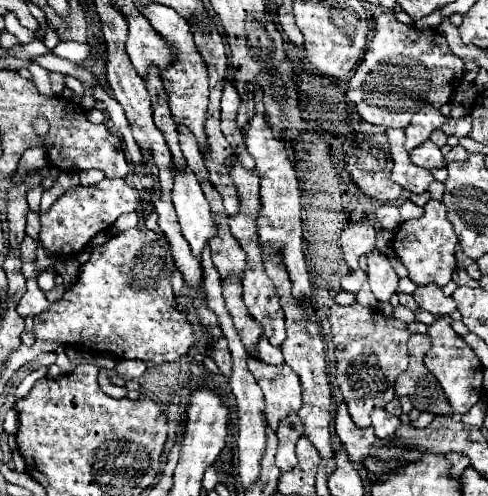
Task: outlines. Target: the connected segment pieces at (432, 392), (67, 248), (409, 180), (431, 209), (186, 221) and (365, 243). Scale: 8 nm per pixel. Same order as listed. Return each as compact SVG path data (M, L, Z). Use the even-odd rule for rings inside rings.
M412 335L408 347L412 351L410 367L396 379L396 395L412 397L410 401L418 411L428 411L432 415L452 415L454 411L448 405L448 399L444 397L436 377L432 377L432 373L422 363L424 351L430 349L430 337Z
M104 179L92 187L80 185L68 189L58 201L52 203L52 207L46 213L40 215L40 241L58 259L76 257L96 233L104 231L106 227L112 227L120 215L136 211L138 207L138 191L130 187L124 179Z
M388 129L386 135L390 139L390 151L392 151L392 159L394 159L392 181L410 193L424 193L428 189L428 185L434 181L432 173L428 169L416 167L408 159L408 151L404 149L404 131L402 129Z
M428 201L424 207L424 215L420 219L404 221L400 229L394 235L394 251L402 259L402 263L408 269L408 277L416 285L446 285L456 269L456 257L454 257L454 247L458 243L458 237L446 219L446 207L442 201Z
M172 167L172 173L174 173L172 203L178 215L178 223L194 257L200 257L202 247L208 243L210 237L216 235L216 223L212 219L210 205L194 173L188 167L180 171Z
M354 223L346 231L342 231L342 241L344 241L344 261L350 269L358 269L358 259L370 251L374 251L374 235L376 229L368 223ZM348 241L348 243L346 243ZM348 245L348 249L346 249Z

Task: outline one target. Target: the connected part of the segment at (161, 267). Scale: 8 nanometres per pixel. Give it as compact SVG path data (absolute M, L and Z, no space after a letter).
M130 229L126 231L126 239L122 239L122 233L112 239L108 239L104 245L92 249L92 257L86 265L80 267L78 281L64 293L64 297L56 303L52 303L46 311L34 317L34 333L36 341L32 347L20 345L16 353L8 355L8 365L4 367L6 375L12 375L16 369L24 367L28 361L38 357L44 351L56 351L58 347L68 345L84 345L96 353L112 353L118 359L142 359L144 363L166 363L166 361L178 361L190 345L194 343L194 331L188 325L186 317L174 309L174 293L172 293L172 269L174 259L168 241L148 229Z

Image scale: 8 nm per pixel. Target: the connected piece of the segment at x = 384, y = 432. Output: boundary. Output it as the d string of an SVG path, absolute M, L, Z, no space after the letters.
M376 409L376 413L372 413L370 419L372 419L372 427L376 431L376 437L380 437L380 439L392 435L400 427L400 419L390 415L384 409Z

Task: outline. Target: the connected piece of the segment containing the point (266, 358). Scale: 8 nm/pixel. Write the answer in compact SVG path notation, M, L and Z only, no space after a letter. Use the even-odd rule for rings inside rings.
M262 335L260 341L258 341L258 347L256 347L256 357L264 363L270 363L270 365L282 365L284 359L282 359L282 351L274 345L268 343L268 339Z

